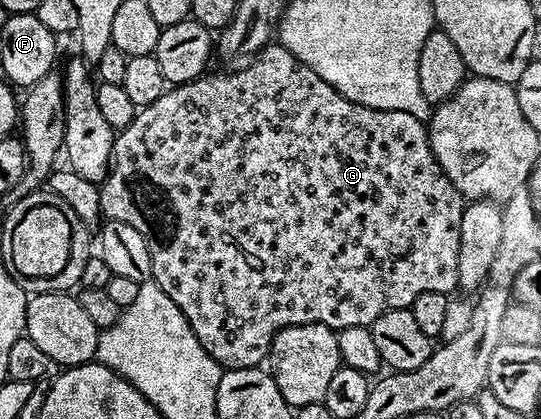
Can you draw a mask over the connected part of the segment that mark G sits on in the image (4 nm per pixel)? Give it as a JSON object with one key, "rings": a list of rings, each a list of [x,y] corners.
{"rings":[[[269,43],[244,64],[248,63],[249,65],[244,65],[241,69],[234,70],[233,73],[208,71],[197,77],[195,81],[187,81],[184,85],[165,88],[161,97],[154,99],[154,103],[143,106],[137,112],[135,119],[125,129],[121,129],[115,134],[112,142],[112,164],[108,176],[98,185],[101,197],[101,214],[109,221],[130,223],[130,227],[134,227],[134,231],[138,231],[142,235],[142,239],[146,239],[146,251],[150,251],[150,263],[152,264],[151,280],[155,281],[158,287],[162,287],[162,291],[166,291],[166,295],[170,295],[170,299],[174,299],[174,303],[178,303],[178,311],[182,311],[182,315],[186,315],[186,323],[190,323],[198,343],[202,343],[204,350],[224,369],[255,369],[263,362],[260,361],[263,357],[265,360],[269,356],[274,335],[278,335],[278,331],[291,325],[325,325],[337,331],[346,327],[362,327],[363,325],[370,327],[374,323],[374,319],[378,319],[378,315],[391,309],[407,309],[414,303],[414,299],[418,299],[418,295],[422,295],[426,291],[455,294],[454,291],[457,292],[458,289],[460,228],[462,227],[466,199],[454,187],[454,183],[450,183],[450,179],[437,163],[434,151],[428,142],[427,124],[421,118],[410,115],[406,111],[371,109],[346,99],[338,90],[330,87],[330,83],[323,81],[314,70],[306,67],[306,63],[299,61],[285,45]]]}

